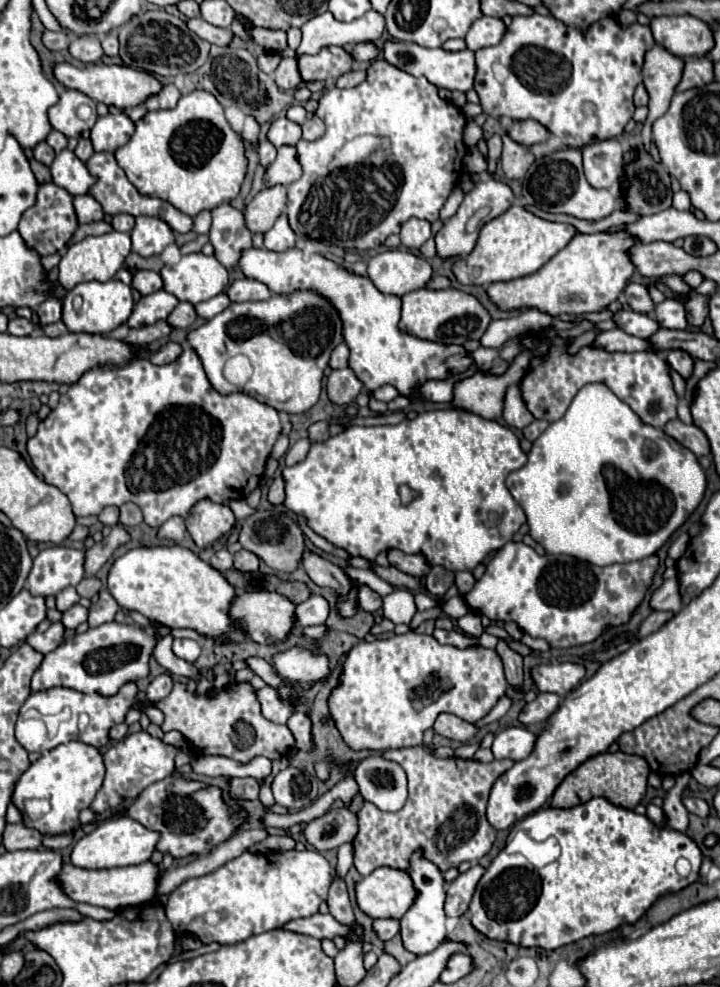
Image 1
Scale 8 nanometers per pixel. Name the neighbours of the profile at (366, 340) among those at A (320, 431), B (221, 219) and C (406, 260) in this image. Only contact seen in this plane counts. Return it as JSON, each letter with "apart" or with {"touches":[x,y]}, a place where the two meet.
{"A":"apart","B":{"touches":[241,255]},"C":{"touches":[380,290]}}

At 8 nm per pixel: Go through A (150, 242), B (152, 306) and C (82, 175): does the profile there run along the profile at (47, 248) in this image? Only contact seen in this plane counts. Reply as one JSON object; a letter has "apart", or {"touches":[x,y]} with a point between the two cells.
{"A":"apart","B":"apart","C":{"touches":[62,188]}}

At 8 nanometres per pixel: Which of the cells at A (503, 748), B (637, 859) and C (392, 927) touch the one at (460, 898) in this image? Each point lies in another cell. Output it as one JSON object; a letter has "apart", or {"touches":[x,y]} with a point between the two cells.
{"A":"apart","B":{"touches":[474,891]},"C":"apart"}

